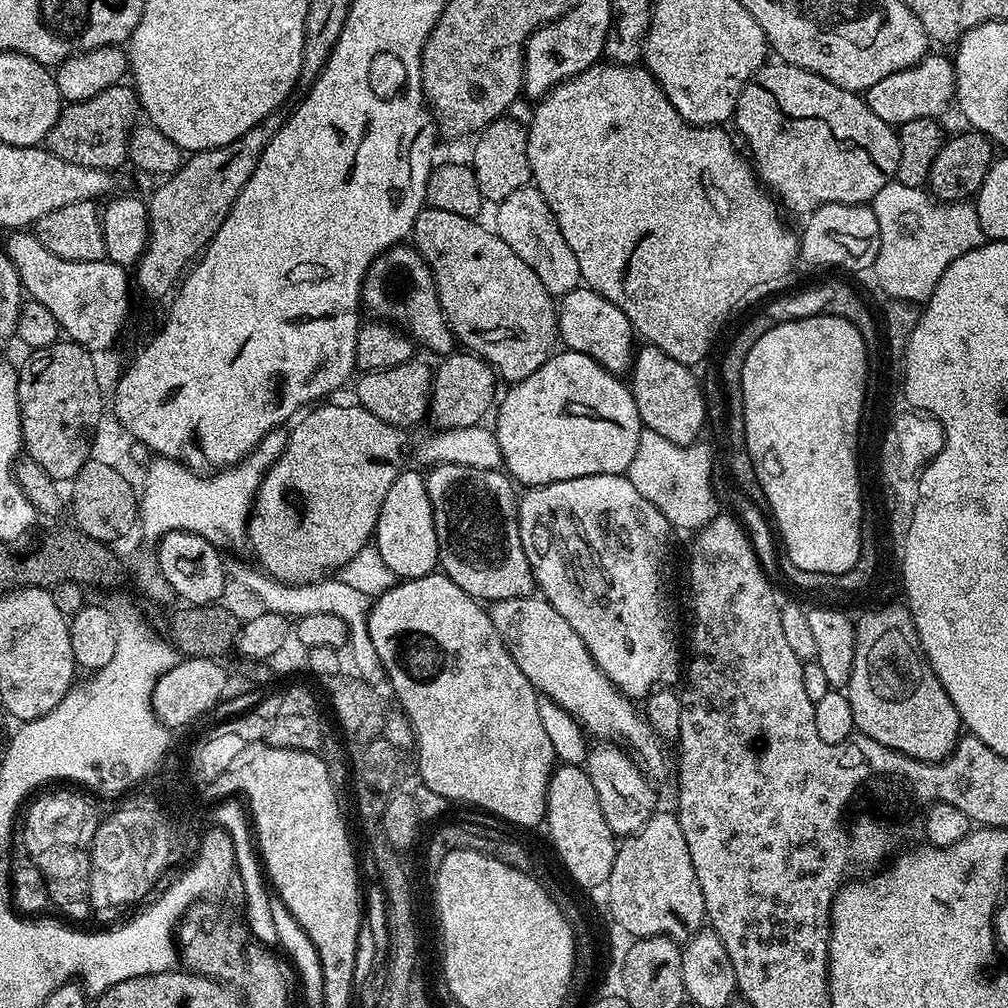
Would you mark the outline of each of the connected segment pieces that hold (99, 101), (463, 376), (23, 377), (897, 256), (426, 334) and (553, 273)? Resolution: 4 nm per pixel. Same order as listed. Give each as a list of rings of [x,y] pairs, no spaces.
[[[128,82],[115,84],[102,90],[102,94],[98,94],[94,98],[65,103],[60,109],[58,122],[54,122],[54,126],[50,130],[46,147],[58,158],[62,158],[66,162],[74,162],[74,166],[117,170],[116,168],[125,167],[128,159],[128,140],[132,136],[132,129],[138,124],[136,115],[139,117],[141,112],[140,99],[136,97],[135,87]]]
[[[467,350],[453,351],[441,360],[444,361],[438,366],[435,365],[432,374],[432,400],[428,404],[427,419],[432,420],[432,428],[439,430],[479,425],[484,420],[483,416],[487,414],[488,407],[490,412],[497,399],[498,377],[492,365]]]
[[[64,338],[35,349],[19,369],[18,402],[22,410],[24,452],[55,482],[72,482],[89,460],[89,440],[100,416],[106,412],[106,396],[100,393],[93,353]]]
[[[889,182],[878,190],[878,194],[870,207],[874,210],[874,218],[878,218],[878,254],[874,265],[876,280],[885,292],[885,297],[891,299],[906,299],[926,302],[938,286],[938,278],[946,274],[946,266],[954,262],[962,254],[974,250],[986,243],[982,230],[982,222],[978,222],[976,205],[972,202],[941,202],[933,198],[924,188],[911,188],[899,182]]]
[[[401,242],[393,248],[386,249],[381,256],[376,256],[364,276],[360,298],[363,307],[367,311],[369,308],[376,315],[373,317],[403,330],[419,347],[421,344],[432,352],[440,352],[439,354],[453,351],[452,327],[444,317],[432,271],[428,261],[415,247]]]
[[[536,187],[519,188],[510,194],[510,198],[499,201],[495,205],[496,224],[494,231],[497,236],[542,278],[542,286],[552,293],[553,297],[565,296],[570,290],[581,287],[580,271],[578,270],[578,258],[574,258],[574,250],[562,238],[562,230],[542,194]]]

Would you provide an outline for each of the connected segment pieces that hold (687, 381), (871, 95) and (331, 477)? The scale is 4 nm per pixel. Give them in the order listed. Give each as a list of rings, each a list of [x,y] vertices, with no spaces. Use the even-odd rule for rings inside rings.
[[[650,343],[643,347],[635,349],[630,369],[630,387],[641,425],[675,444],[697,443],[704,428],[704,392],[692,373],[695,371]]]
[[[929,54],[919,64],[910,66],[906,70],[898,70],[898,74],[886,74],[882,82],[874,82],[863,98],[882,118],[882,122],[899,126],[906,122],[914,122],[914,118],[940,118],[947,110],[948,104],[953,103],[956,95],[956,65],[944,56]]]
[[[324,402],[305,411],[291,425],[288,441],[282,450],[282,454],[268,467],[268,471],[265,472],[260,483],[260,488],[256,491],[256,500],[252,504],[252,514],[248,518],[248,535],[246,537],[247,547],[252,547],[252,552],[256,555],[257,561],[255,563],[267,572],[271,579],[280,584],[309,584],[315,580],[325,579],[329,574],[344,568],[346,562],[350,562],[350,558],[354,558],[358,554],[358,550],[369,547],[376,531],[382,502],[386,502],[386,494],[390,491],[390,486],[394,486],[394,478],[398,478],[398,474],[402,470],[403,464],[400,463],[404,460],[404,436],[406,436],[405,429],[397,428],[395,424],[382,422],[358,402],[350,406],[338,406],[331,402]]]

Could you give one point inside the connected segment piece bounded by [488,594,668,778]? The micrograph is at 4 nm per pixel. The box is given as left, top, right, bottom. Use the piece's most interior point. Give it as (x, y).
(548, 650)

